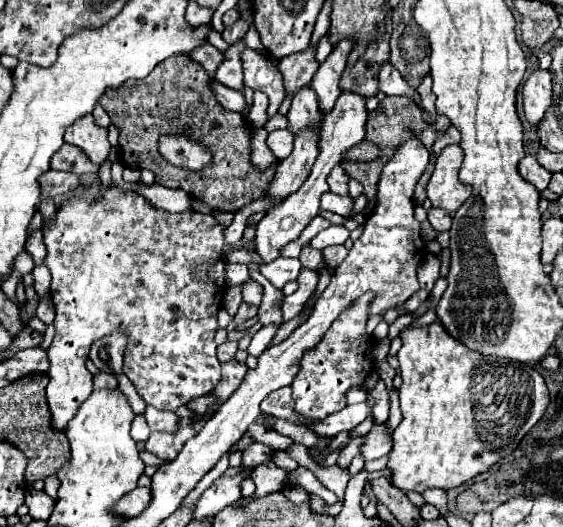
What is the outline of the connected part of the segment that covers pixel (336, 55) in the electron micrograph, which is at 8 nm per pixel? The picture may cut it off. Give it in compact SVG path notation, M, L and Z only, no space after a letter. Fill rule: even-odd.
M348 38L340 40L332 48L330 56L320 64L320 68L316 70L316 74L312 78L312 88L316 90L320 110L324 110L324 112L332 110L334 102L340 96L340 76L346 68L346 60L348 60L348 54L352 48L354 48L354 40L348 40Z

